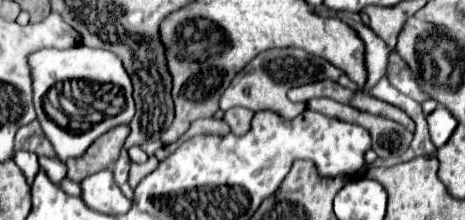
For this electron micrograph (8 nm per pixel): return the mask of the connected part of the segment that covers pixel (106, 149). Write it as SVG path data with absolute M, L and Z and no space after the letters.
M116 125L114 129L110 129L110 133L104 133L102 137L98 137L98 141L94 141L94 145L90 145L90 149L82 157L66 163L68 177L80 183L84 177L96 171L112 169L126 137L128 137L128 125Z

